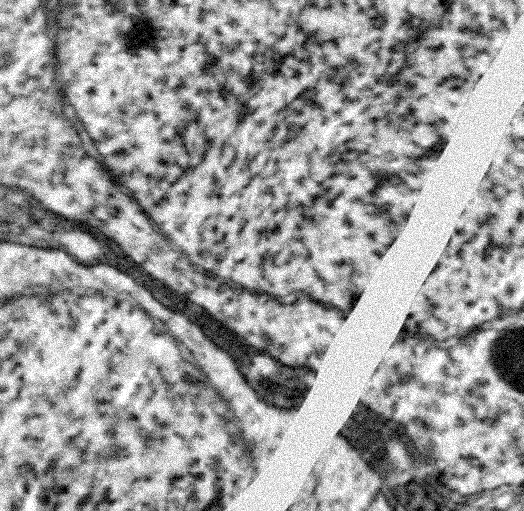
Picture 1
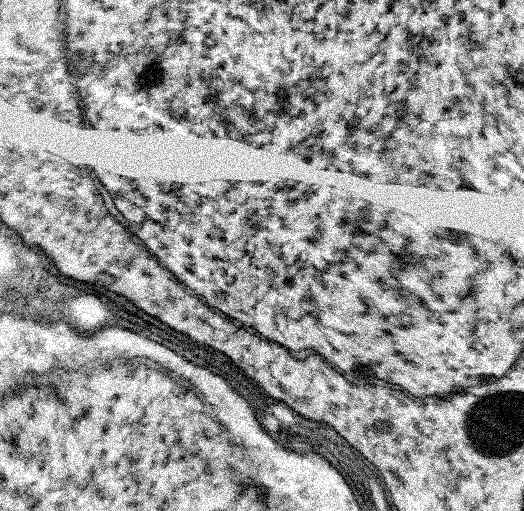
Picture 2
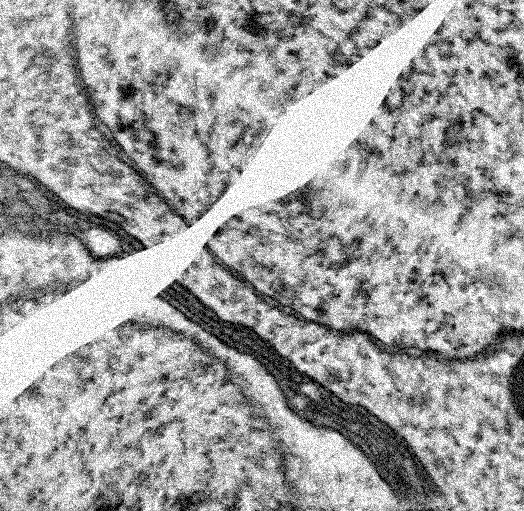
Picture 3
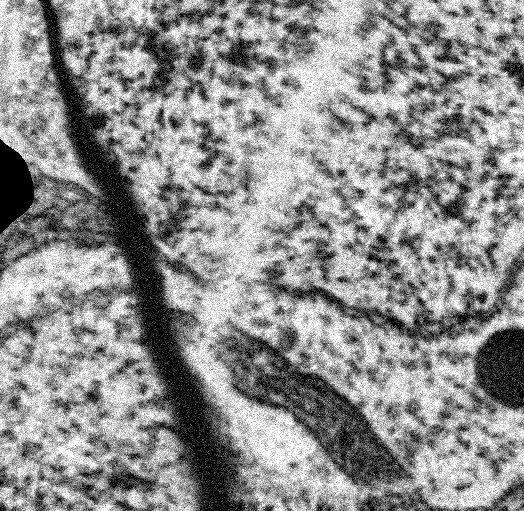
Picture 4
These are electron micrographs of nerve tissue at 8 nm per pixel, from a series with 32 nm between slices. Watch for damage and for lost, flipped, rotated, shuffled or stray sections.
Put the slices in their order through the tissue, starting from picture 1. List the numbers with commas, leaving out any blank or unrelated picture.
1, 2, 3, 4

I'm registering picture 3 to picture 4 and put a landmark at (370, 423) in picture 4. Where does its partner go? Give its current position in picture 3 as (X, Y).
(410, 442)

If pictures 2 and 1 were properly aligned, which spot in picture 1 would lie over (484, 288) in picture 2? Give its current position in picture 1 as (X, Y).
(499, 215)

